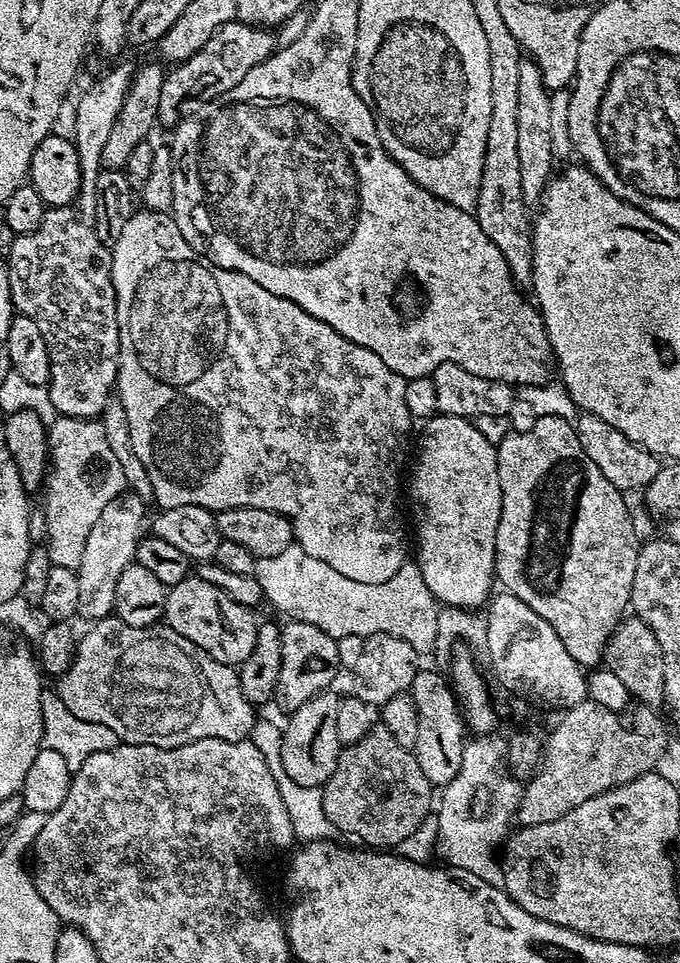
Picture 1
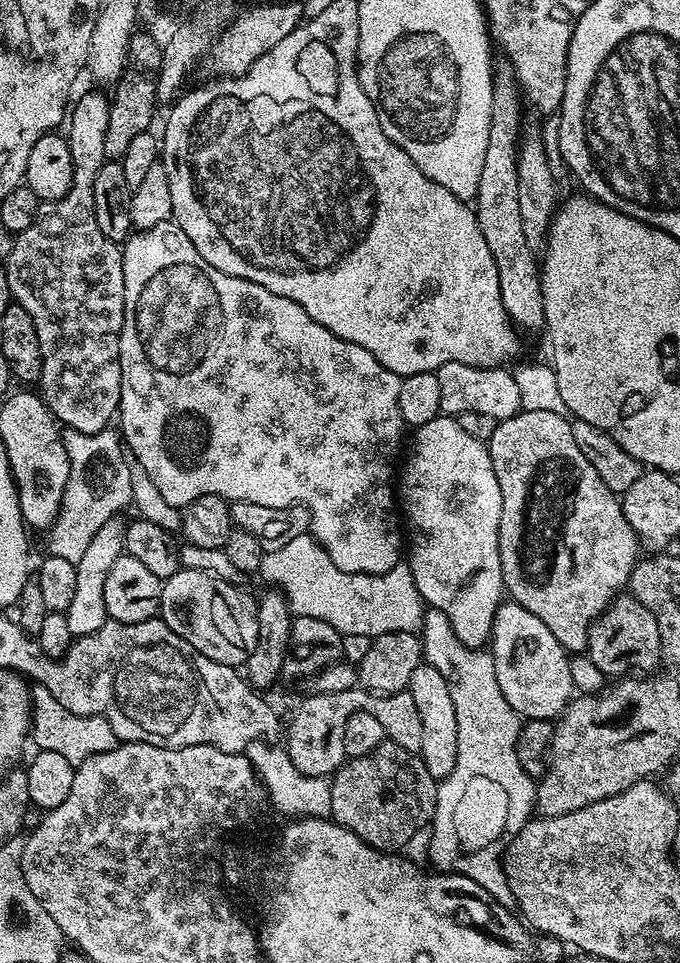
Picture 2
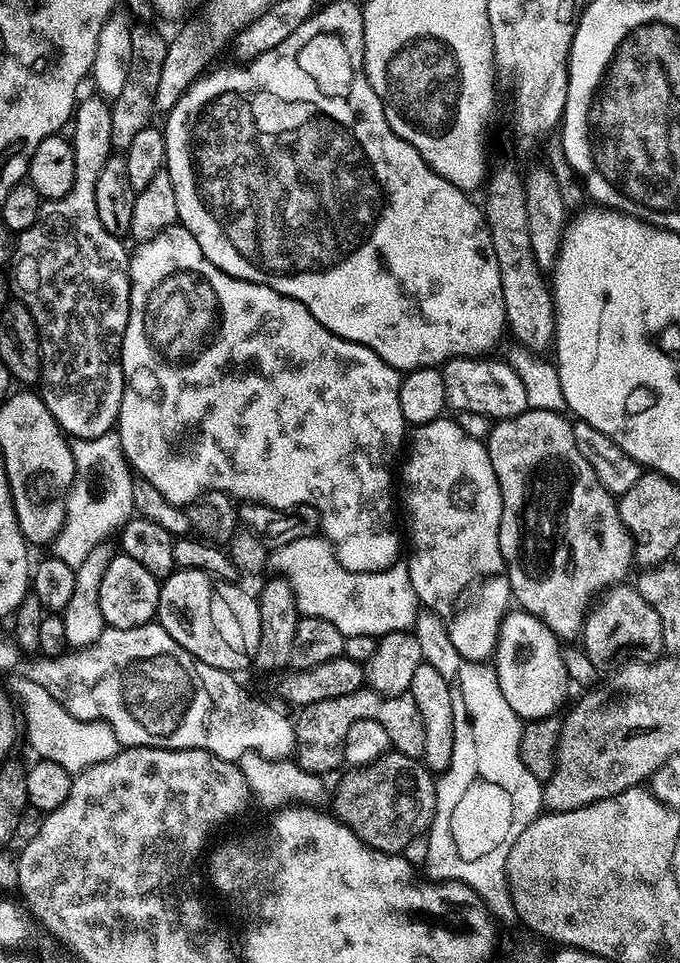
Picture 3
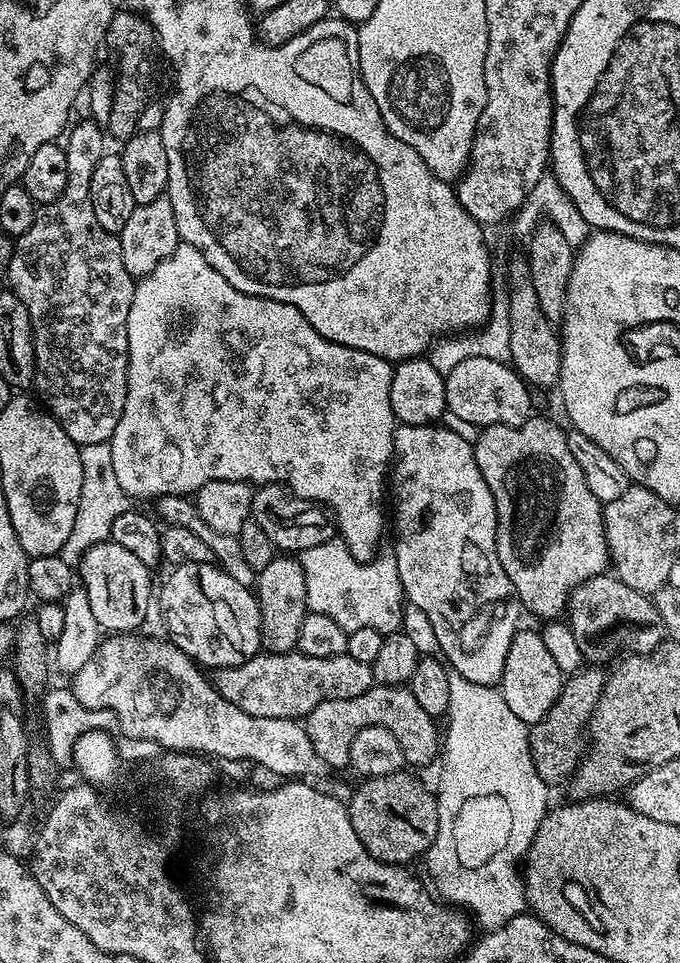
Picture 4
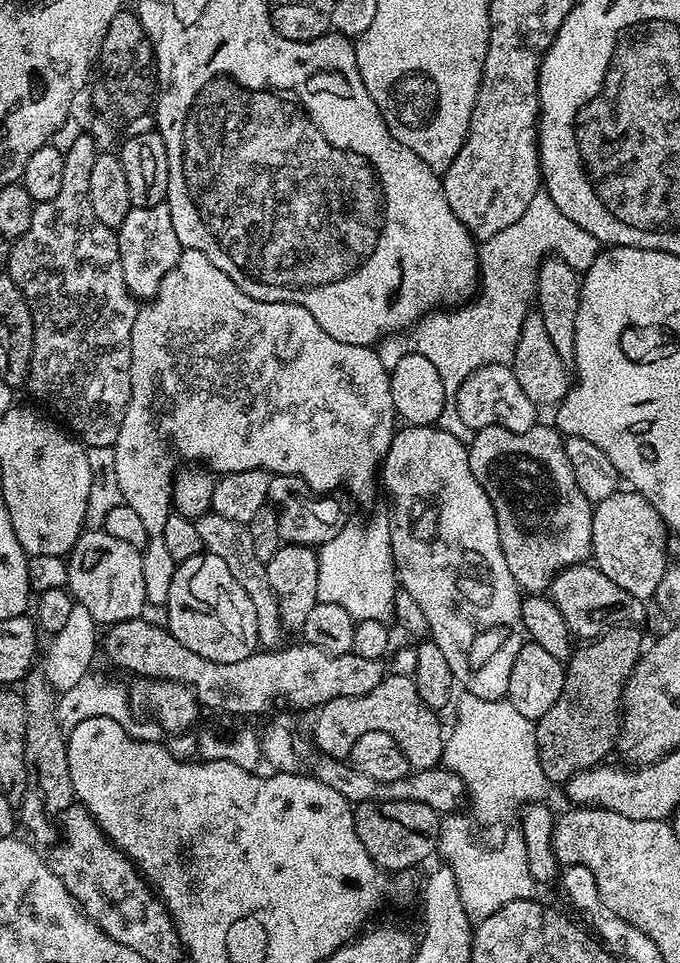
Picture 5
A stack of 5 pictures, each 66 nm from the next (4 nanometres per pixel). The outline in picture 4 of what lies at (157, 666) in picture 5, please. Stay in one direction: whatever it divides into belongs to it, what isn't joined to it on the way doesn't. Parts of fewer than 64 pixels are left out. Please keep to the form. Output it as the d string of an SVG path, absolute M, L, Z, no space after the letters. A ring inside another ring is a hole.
M298 651L291 652L264 652L251 656L233 668L218 668L214 672L214 683L220 696L226 698L238 710L246 710L254 718L286 718L300 720L311 714L319 703L327 699L355 698L366 693L374 685L372 665L358 662L348 655L331 656L330 658L314 658Z

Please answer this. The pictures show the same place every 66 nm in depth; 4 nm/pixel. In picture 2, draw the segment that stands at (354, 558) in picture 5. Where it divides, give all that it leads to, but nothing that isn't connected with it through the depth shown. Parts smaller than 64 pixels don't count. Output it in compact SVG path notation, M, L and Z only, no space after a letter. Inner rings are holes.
M311 534L294 538L294 542L286 542L286 546L282 546L273 552L265 552L258 576L259 579L264 579L268 586L275 586L284 593L296 616L318 618L322 622L330 622L330 626L337 628L344 636L366 634L375 638L387 632L415 633L424 623L426 605L418 594L418 586L414 586L411 563L396 564L388 572L382 573L381 576L343 572L341 568L334 566L330 554L326 554L326 550Z

